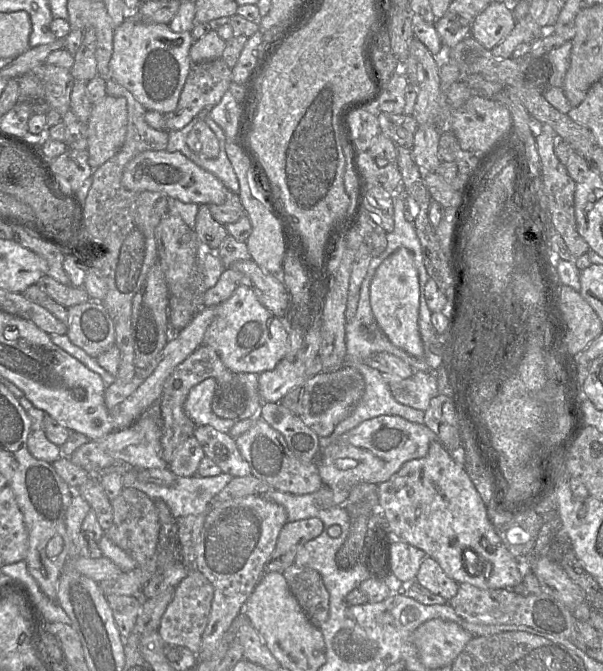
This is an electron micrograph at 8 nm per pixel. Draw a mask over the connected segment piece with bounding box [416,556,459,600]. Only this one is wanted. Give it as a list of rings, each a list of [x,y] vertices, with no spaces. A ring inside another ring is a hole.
[[[429,556],[421,563],[416,580],[430,592],[446,600],[451,600],[459,589],[459,583],[451,579],[438,562]]]

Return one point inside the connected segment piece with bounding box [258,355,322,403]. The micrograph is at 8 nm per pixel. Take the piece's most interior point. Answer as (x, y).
(273, 385)

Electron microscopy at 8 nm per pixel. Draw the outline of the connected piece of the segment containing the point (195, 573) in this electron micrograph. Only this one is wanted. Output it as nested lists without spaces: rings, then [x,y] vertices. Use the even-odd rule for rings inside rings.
[[[189,567],[188,575],[176,586],[159,625],[158,632],[166,645],[184,646],[197,655],[208,624],[213,595],[214,588],[208,579],[194,567]]]

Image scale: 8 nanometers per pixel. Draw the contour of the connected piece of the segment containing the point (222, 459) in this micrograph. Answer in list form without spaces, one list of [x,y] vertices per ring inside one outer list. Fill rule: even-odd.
[[[196,426],[193,437],[200,443],[205,456],[210,458],[223,473],[235,477],[251,474],[249,464],[241,456],[235,438],[217,431],[212,426]]]

